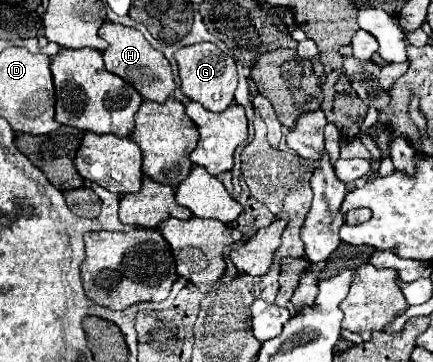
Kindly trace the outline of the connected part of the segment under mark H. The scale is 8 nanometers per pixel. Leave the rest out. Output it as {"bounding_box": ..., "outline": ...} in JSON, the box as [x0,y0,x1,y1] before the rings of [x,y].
{"bounding_box":[99,22,175,102],"outline":[[[103,22],[103,26],[99,28],[99,36],[109,42],[109,48],[103,52],[105,68],[109,72],[113,72],[119,78],[123,78],[125,82],[133,84],[133,88],[145,100],[165,102],[171,96],[171,92],[175,90],[171,66],[165,60],[165,56],[159,50],[155,50],[137,28],[127,28],[123,24],[113,24],[113,22]]]}

